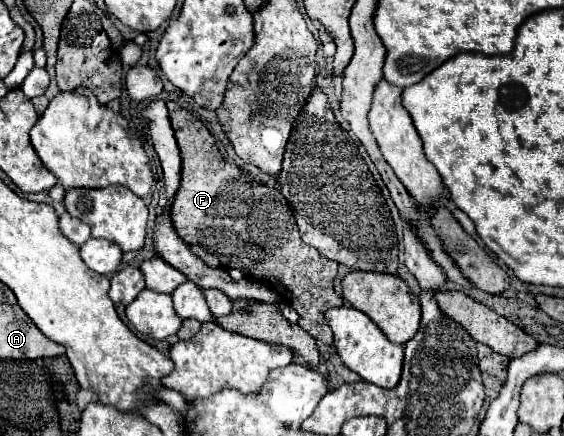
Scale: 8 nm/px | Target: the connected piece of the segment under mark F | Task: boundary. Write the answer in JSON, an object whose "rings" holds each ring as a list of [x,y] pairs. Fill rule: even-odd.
{"rings":[[[167,102],[167,108],[181,150],[181,184],[171,204],[171,220],[179,238],[203,246],[219,258],[223,268],[237,268],[245,276],[275,286],[281,298],[297,310],[297,324],[315,340],[331,346],[333,334],[325,322],[325,310],[343,306],[343,298],[333,290],[337,262],[321,256],[301,240],[275,176],[267,176],[249,164],[243,170],[227,162],[201,120],[175,102]]]}

